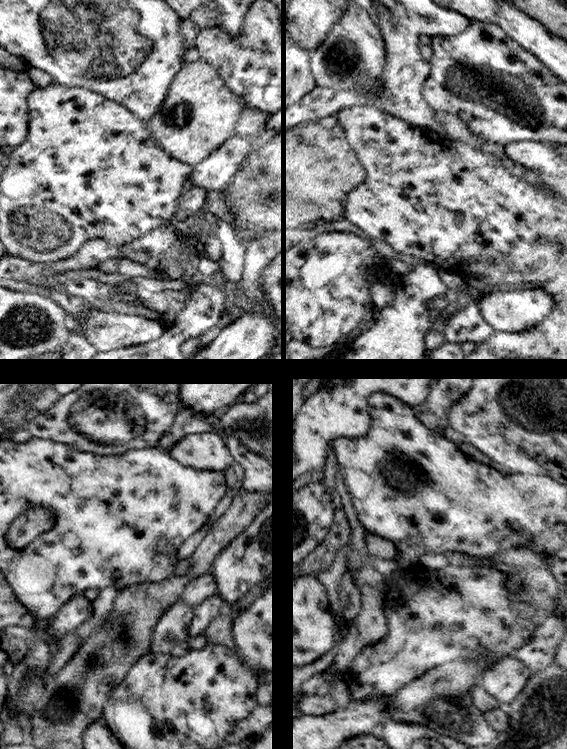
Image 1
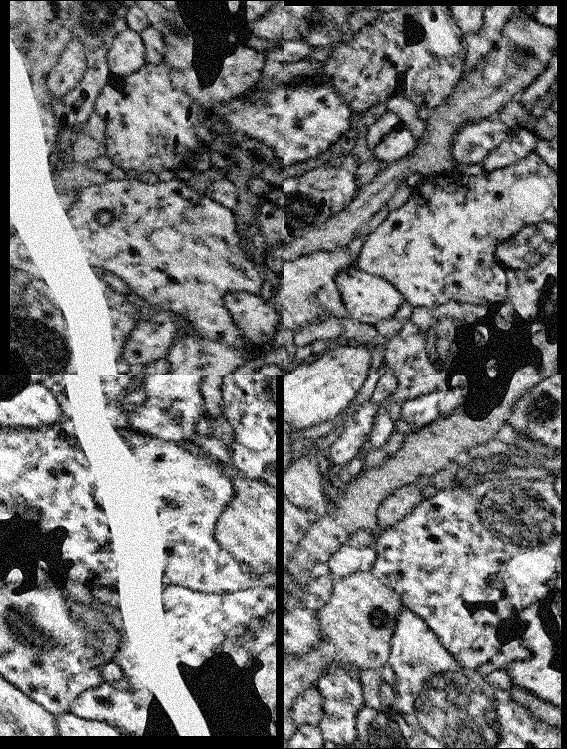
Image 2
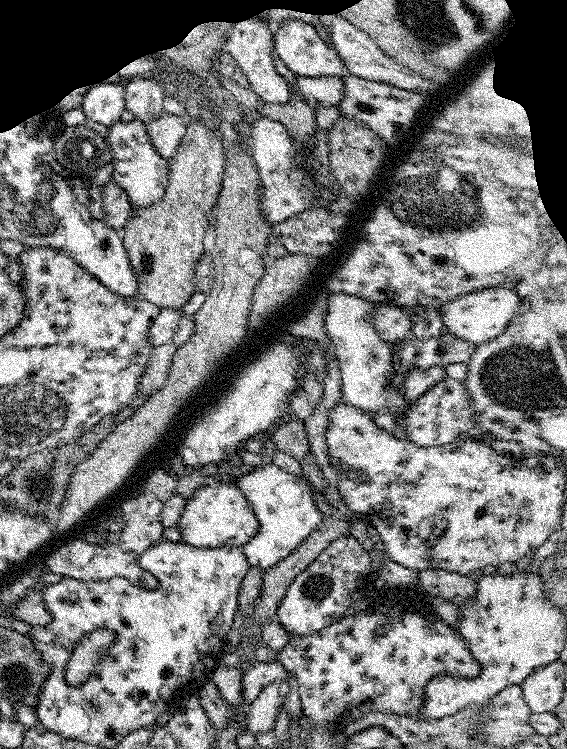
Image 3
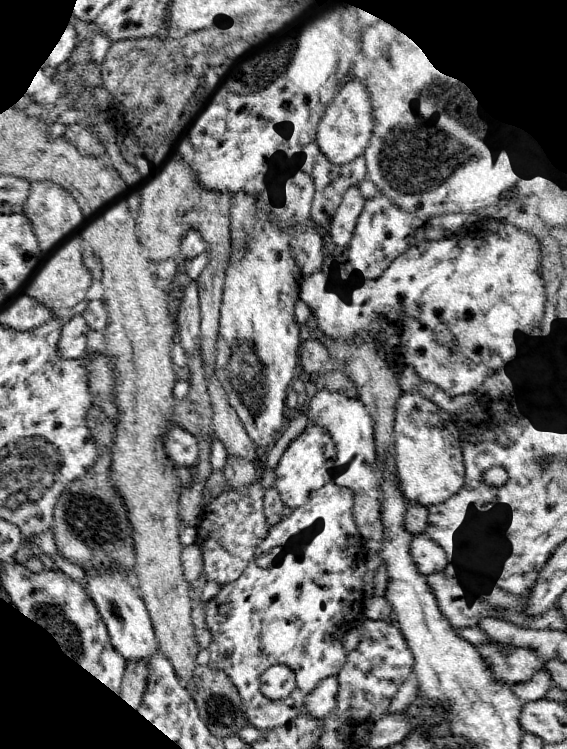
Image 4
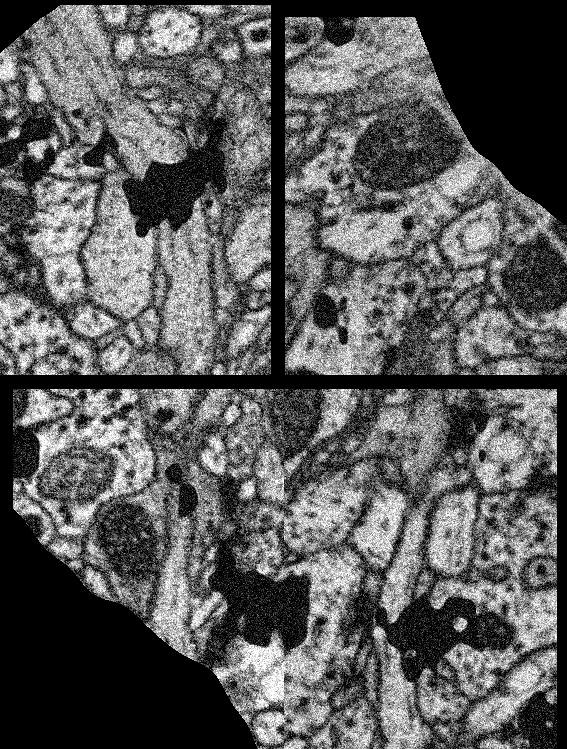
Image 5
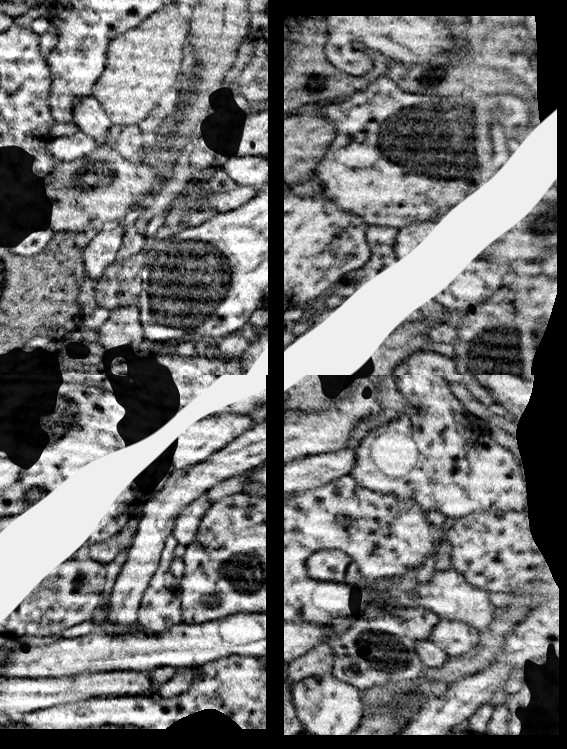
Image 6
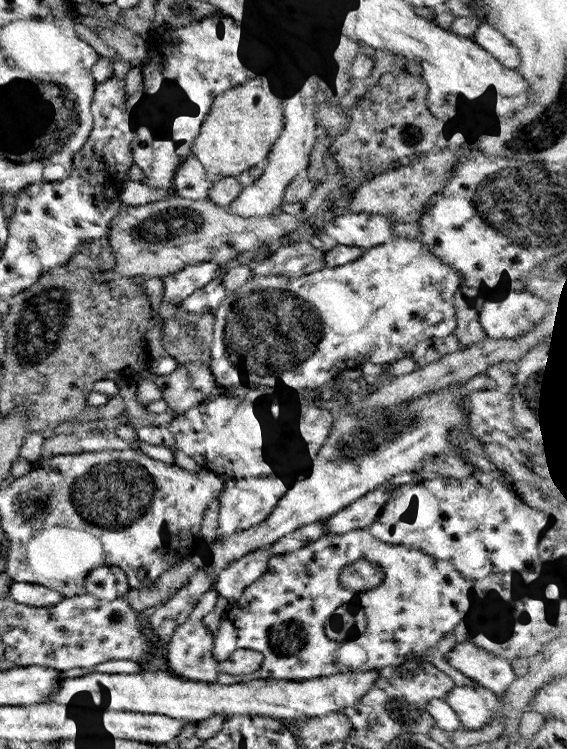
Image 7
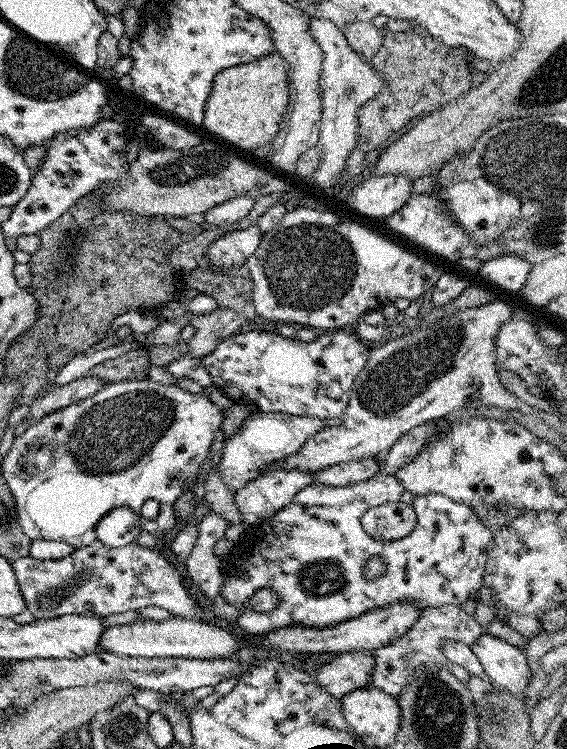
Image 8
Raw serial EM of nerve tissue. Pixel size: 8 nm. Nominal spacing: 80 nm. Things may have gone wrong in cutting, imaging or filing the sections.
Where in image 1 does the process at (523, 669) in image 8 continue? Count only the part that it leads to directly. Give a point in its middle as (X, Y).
(504, 679)

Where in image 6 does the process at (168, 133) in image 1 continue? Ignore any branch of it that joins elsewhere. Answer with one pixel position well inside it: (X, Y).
(139, 66)

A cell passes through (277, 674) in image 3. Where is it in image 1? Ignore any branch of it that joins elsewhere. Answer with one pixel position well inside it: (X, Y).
(170, 630)

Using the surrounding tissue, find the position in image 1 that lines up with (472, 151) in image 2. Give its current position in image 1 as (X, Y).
(100, 613)

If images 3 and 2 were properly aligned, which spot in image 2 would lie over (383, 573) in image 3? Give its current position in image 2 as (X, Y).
(243, 201)

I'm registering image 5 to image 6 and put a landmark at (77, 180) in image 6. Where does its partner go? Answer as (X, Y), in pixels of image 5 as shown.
(151, 395)

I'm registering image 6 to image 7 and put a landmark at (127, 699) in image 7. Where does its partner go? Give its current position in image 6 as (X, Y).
(107, 658)

